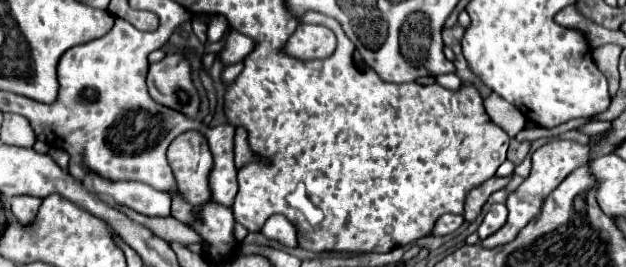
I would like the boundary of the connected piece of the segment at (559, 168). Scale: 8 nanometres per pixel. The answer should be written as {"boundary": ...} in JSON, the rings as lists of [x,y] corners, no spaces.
{"boundary":[[[556,139],[556,141],[550,141],[546,145],[542,145],[540,149],[536,149],[532,153],[532,169],[530,169],[530,175],[522,181],[522,185],[508,195],[508,201],[506,201],[506,207],[510,209],[510,215],[508,215],[508,221],[502,229],[498,229],[494,235],[486,237],[482,241],[484,247],[498,247],[498,245],[506,245],[510,241],[516,239],[516,235],[532,221],[532,217],[536,217],[542,209],[542,203],[544,199],[558,187],[564,177],[574,171],[576,167],[584,165],[588,161],[588,155],[590,155],[590,145],[582,145],[582,143],[576,143],[576,141],[564,141],[564,139]]]}

